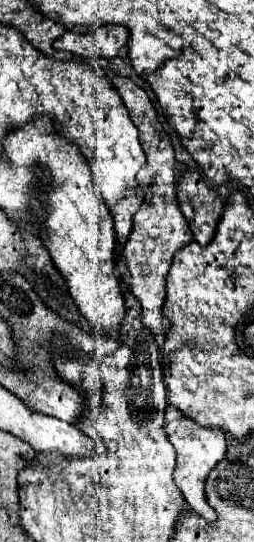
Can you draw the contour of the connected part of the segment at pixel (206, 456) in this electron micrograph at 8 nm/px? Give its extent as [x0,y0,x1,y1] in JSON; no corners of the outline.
[164,418,226,522]

